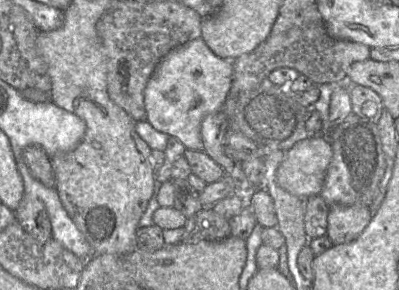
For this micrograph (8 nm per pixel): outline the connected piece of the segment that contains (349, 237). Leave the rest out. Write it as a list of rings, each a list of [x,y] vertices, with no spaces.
[[[332,205],[328,212],[327,237],[333,245],[355,240],[367,227],[372,218],[369,206]]]

